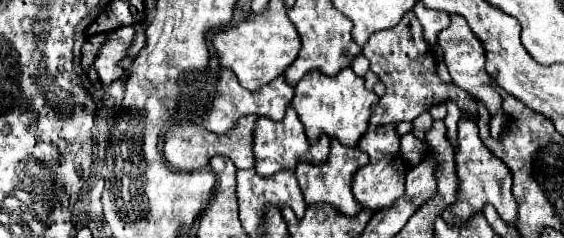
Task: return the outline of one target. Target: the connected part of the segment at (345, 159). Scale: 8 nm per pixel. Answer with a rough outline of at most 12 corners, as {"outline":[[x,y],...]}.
{"outline":[[332,141],[322,167],[302,163],[296,177],[306,205],[358,215],[352,177],[368,165],[358,147]]}

